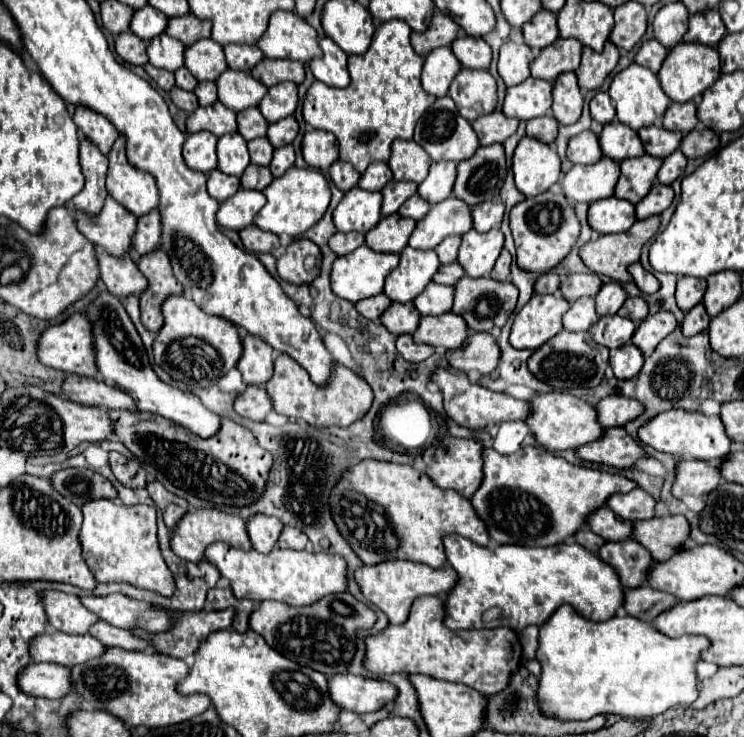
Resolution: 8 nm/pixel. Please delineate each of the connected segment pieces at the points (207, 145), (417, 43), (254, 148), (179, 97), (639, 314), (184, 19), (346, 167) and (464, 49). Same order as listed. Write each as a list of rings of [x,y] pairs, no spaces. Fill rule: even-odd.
[[[210,131],[192,133],[184,143],[184,161],[190,169],[210,173],[218,165],[216,157],[216,141],[218,137]]]
[[[434,11],[432,21],[426,31],[412,33],[410,43],[418,55],[428,55],[436,47],[448,47],[460,35],[458,23],[454,23],[446,13]]]
[[[266,137],[248,141],[248,151],[250,151],[250,159],[254,165],[268,165],[274,153],[274,147],[270,145],[270,141]]]
[[[174,87],[174,89],[170,91],[170,99],[172,99],[172,103],[174,103],[178,109],[182,109],[182,111],[186,111],[186,113],[192,113],[192,111],[198,107],[198,99],[196,99],[196,95],[194,95],[192,91],[184,91],[184,89]]]
[[[628,297],[624,301],[624,305],[620,307],[618,311],[620,317],[626,317],[626,319],[632,319],[634,323],[640,323],[646,315],[648,315],[648,307],[646,307],[646,301],[642,297]]]
[[[186,13],[182,17],[172,17],[172,19],[168,19],[166,35],[182,41],[184,45],[190,45],[208,35],[208,23],[198,19],[192,13]]]
[[[334,161],[330,165],[330,179],[334,181],[334,185],[340,189],[340,191],[350,191],[350,187],[354,187],[360,179],[360,173],[354,171],[354,167],[350,167],[350,163],[344,163],[344,161]]]
[[[462,35],[452,43],[450,49],[456,55],[456,59],[462,63],[462,67],[468,67],[468,69],[488,69],[490,67],[492,51],[490,51],[490,45],[480,37]]]

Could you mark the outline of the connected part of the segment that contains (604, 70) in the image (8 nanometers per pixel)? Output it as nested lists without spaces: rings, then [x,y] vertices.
[[[608,41],[604,45],[602,53],[596,53],[596,51],[590,51],[588,47],[584,47],[582,63],[574,71],[578,77],[580,89],[584,89],[584,91],[598,89],[604,83],[604,79],[608,77],[608,73],[614,71],[616,63],[618,63],[618,47],[614,47],[614,43]]]

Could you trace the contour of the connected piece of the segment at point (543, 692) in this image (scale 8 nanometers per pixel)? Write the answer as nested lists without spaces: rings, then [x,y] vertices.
[[[562,605],[542,627],[540,627],[540,637],[538,637],[538,653],[536,659],[542,665],[542,675],[540,675],[540,689],[538,689],[538,699],[542,699],[542,711],[546,711],[546,715],[558,715],[558,719],[590,719],[594,715],[608,715],[608,713],[616,713],[622,717],[630,717],[630,719],[650,719],[656,717],[668,709],[676,709],[676,707],[690,707],[696,697],[698,697],[698,681],[696,681],[696,663],[700,661],[700,655],[704,649],[710,647],[710,639],[704,637],[696,637],[696,635],[686,635],[680,639],[670,639],[664,633],[658,633],[658,629],[652,623],[634,619],[630,615],[626,617],[612,617],[608,621],[596,623],[590,621],[586,617],[582,617],[580,613],[574,611],[572,605]]]

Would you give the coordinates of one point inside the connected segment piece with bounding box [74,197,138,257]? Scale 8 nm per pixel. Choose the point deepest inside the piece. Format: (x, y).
(112, 231)

